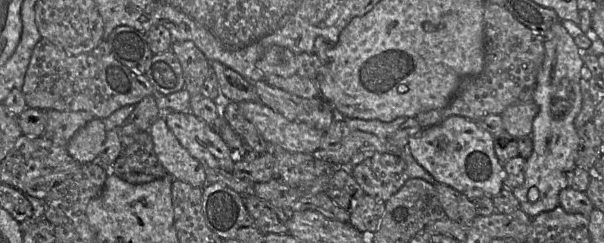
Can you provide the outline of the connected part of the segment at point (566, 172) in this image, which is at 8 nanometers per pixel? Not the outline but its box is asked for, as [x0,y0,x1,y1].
[512,22,585,218]

